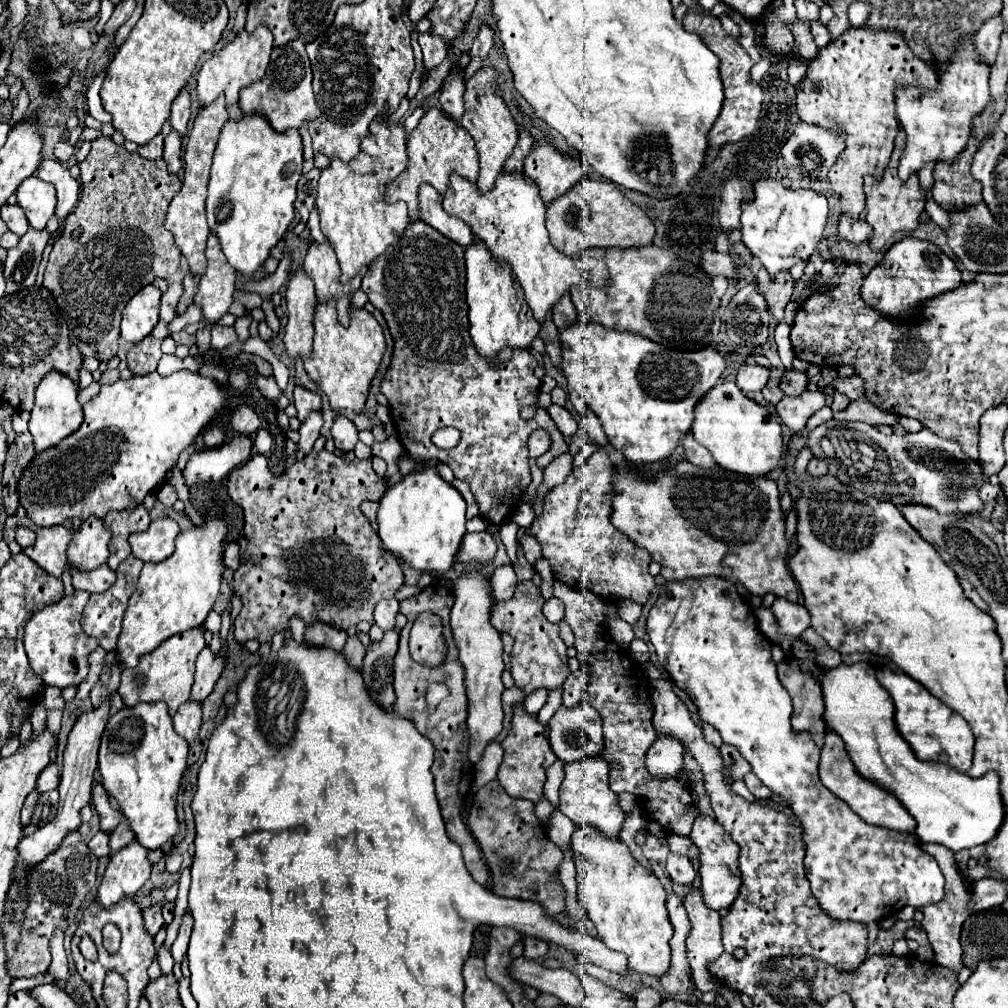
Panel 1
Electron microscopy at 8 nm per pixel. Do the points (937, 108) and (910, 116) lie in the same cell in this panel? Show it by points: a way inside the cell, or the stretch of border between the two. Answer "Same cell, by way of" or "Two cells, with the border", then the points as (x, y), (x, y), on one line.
Same cell, by way of (924, 110)

